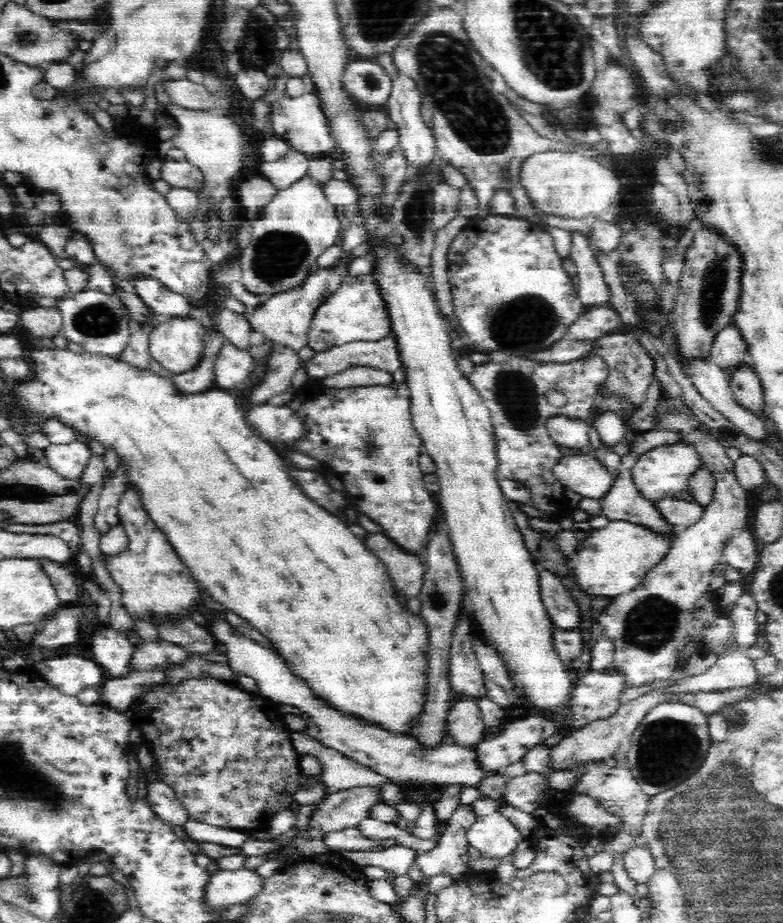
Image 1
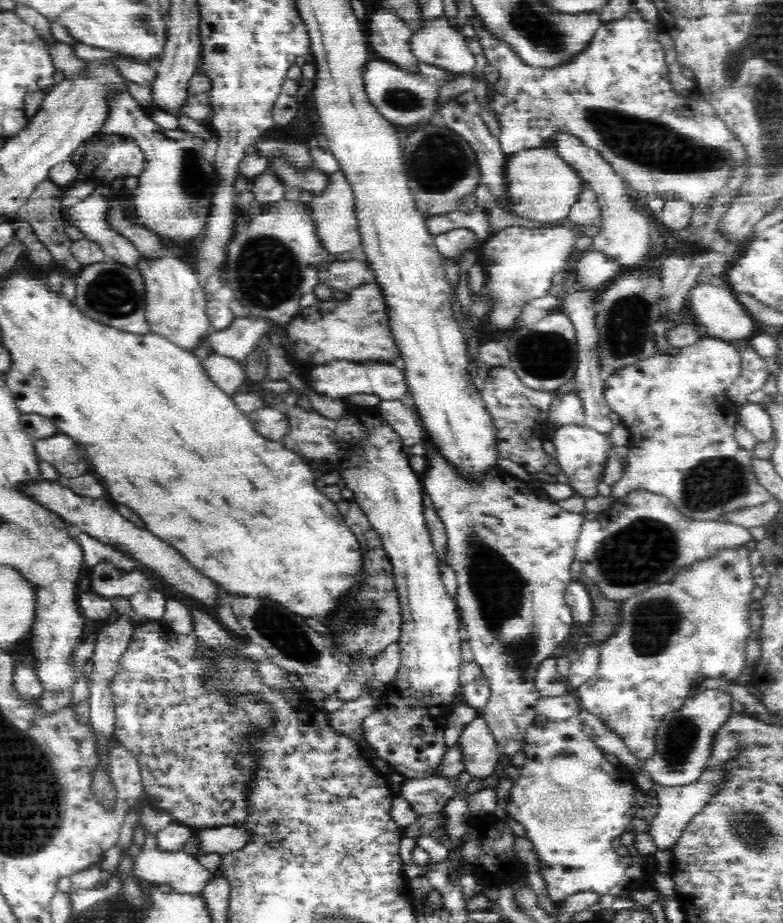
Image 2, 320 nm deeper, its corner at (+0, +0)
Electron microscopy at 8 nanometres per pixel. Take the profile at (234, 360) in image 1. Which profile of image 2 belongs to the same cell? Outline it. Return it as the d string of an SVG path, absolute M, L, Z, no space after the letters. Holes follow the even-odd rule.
M214 353L202 360L201 364L210 380L226 394L236 393L246 379L243 363L229 356Z

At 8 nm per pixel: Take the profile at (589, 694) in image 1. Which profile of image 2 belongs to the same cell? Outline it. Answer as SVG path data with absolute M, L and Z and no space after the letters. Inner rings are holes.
M434 776L406 779L401 782L398 796L410 803L417 816L441 812L448 799L456 793L456 777Z

